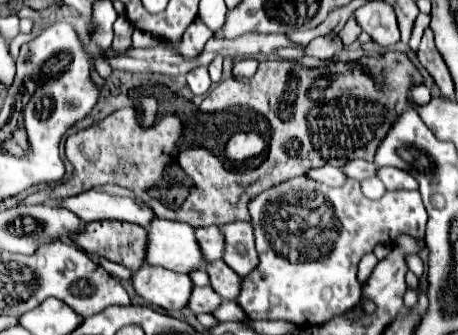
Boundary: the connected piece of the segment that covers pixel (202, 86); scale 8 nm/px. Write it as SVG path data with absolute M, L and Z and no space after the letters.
M196 67L196 69L192 69L186 75L186 79L188 79L188 85L190 85L190 89L192 89L194 95L206 95L208 89L210 89L210 85L212 85L210 75L208 75L208 67Z

